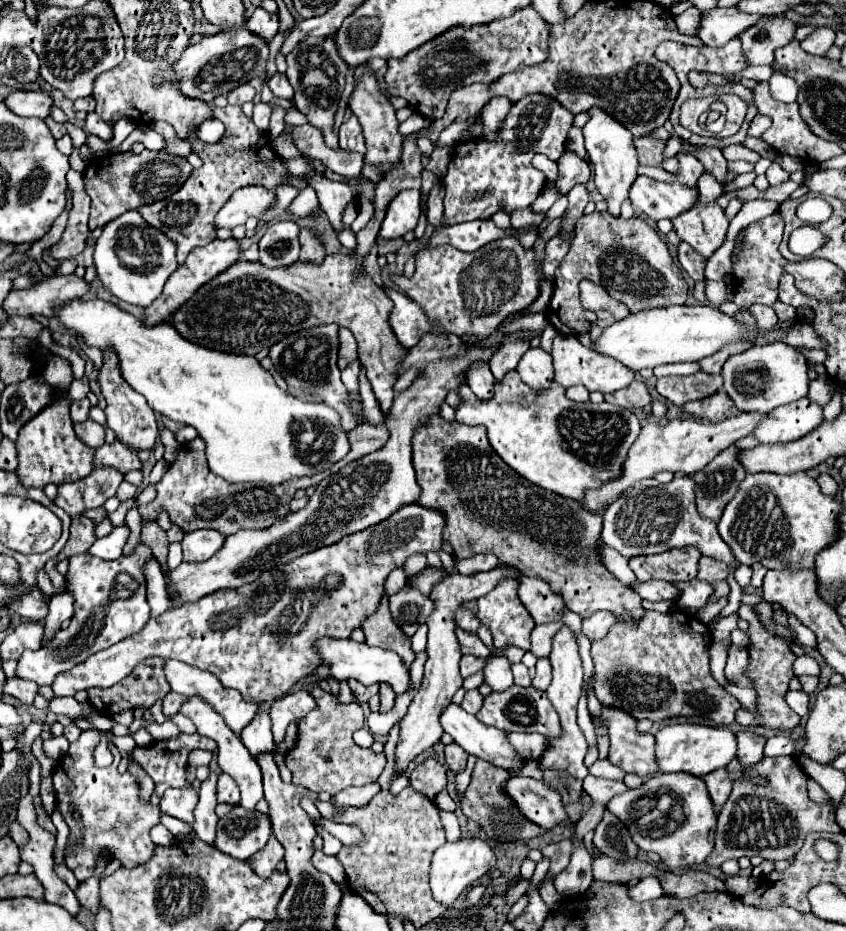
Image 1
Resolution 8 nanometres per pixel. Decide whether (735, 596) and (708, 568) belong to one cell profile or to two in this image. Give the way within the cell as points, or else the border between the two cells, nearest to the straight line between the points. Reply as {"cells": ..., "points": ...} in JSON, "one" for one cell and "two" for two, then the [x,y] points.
{"cells":"two","points":[[728,596],[730,593],[730,585],[726,582],[726,578],[730,575],[730,572],[734,572]]}

